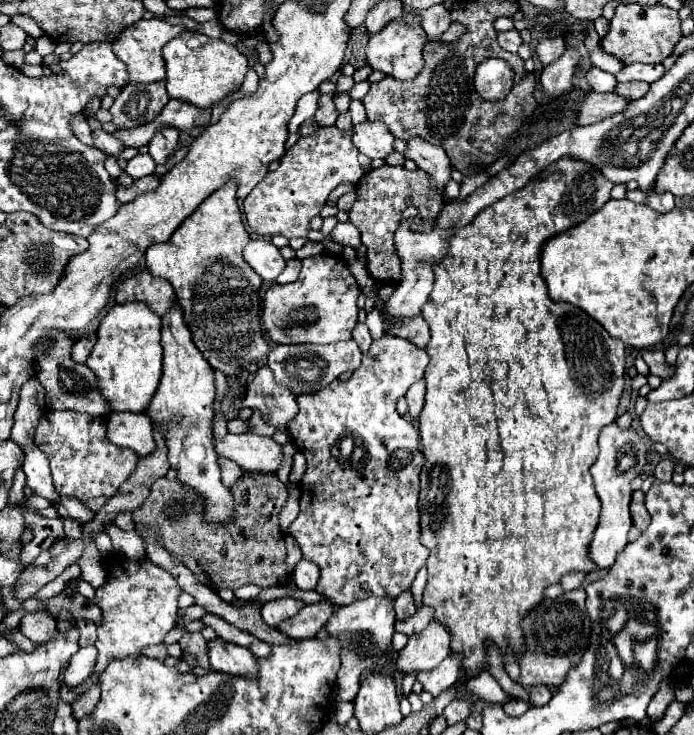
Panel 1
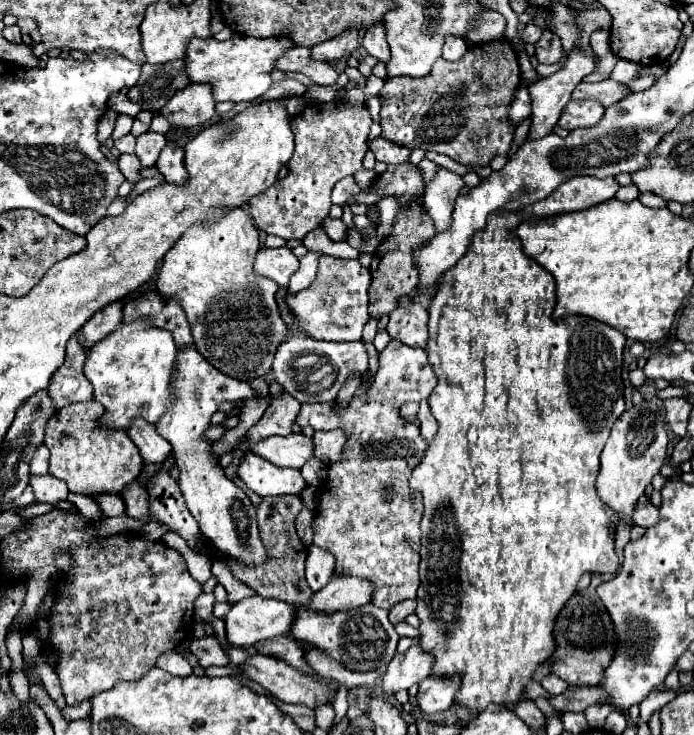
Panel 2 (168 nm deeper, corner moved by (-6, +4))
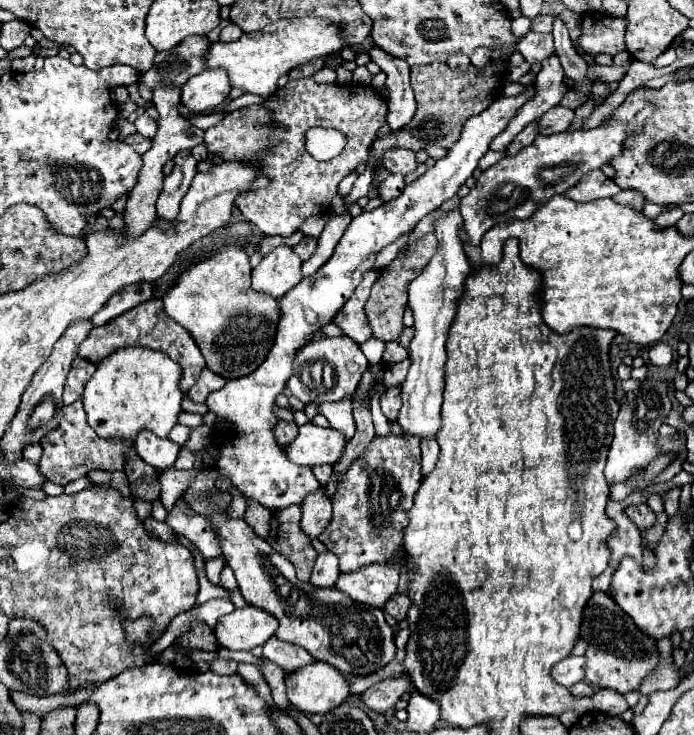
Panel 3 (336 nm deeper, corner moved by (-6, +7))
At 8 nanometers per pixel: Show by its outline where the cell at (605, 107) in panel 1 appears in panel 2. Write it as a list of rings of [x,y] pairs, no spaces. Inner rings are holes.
[[[571,100],[563,108],[563,114],[561,114],[557,126],[567,128],[567,130],[593,126],[593,124],[597,124],[601,120],[603,110],[605,108],[595,100]]]

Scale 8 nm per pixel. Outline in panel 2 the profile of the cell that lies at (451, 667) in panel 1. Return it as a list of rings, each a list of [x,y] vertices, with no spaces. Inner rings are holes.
[[[425,678],[419,684],[417,706],[423,714],[433,716],[447,710],[455,698],[455,682],[443,682],[443,678]]]

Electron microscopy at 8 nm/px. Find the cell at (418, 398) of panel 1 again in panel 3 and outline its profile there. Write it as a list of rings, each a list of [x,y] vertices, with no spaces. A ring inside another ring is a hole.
[[[423,439],[421,441],[421,451],[423,451],[423,459],[421,459],[421,473],[423,477],[431,473],[431,469],[435,467],[437,455],[439,455],[439,445],[435,439]]]

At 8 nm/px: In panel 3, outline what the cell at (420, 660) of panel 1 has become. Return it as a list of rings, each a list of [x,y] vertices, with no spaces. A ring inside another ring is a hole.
[[[407,669],[403,671],[405,675],[401,675],[399,679],[383,679],[381,683],[377,683],[375,687],[369,687],[361,699],[365,701],[365,705],[377,713],[385,713],[385,709],[393,707],[399,697],[407,691],[413,691],[413,683],[411,683],[411,675],[407,675]]]

